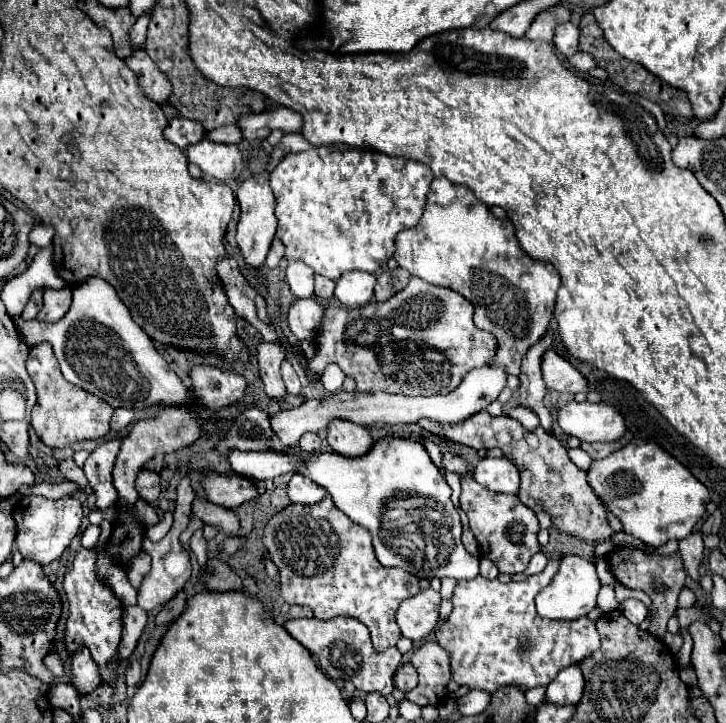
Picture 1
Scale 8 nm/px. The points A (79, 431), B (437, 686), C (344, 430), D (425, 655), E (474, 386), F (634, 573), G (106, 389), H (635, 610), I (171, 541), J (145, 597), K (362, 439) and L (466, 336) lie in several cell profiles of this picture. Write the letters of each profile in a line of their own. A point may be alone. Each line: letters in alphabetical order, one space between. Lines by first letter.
A
B D
C K
E
F
G
H
I J
L

